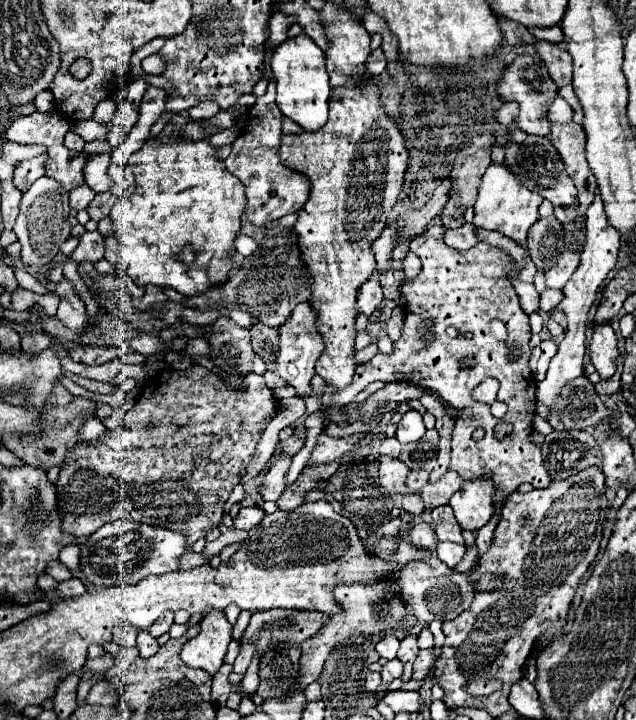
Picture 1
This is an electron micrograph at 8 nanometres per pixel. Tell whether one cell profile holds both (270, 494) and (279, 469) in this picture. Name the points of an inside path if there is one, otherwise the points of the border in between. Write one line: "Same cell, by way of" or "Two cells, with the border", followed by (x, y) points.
Same cell, by way of (273, 482)

